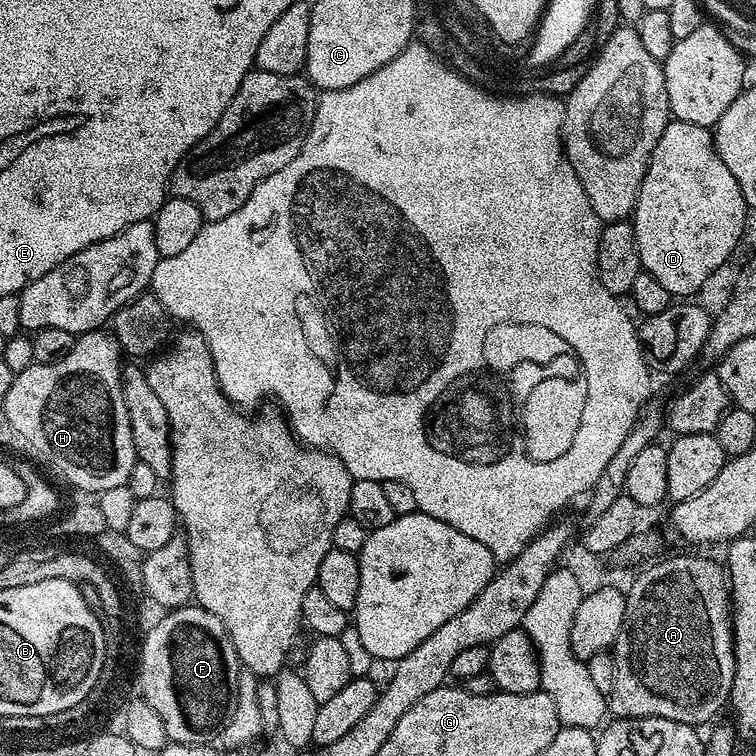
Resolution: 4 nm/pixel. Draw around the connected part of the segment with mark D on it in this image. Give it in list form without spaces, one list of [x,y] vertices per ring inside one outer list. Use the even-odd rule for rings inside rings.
[[[677,119],[669,122],[666,130],[662,130],[662,138],[658,138],[658,146],[654,146],[654,154],[648,163],[648,173],[642,178],[642,186],[636,199],[636,211],[631,217],[632,229],[636,232],[636,241],[638,242],[641,269],[654,278],[658,278],[658,283],[666,286],[666,290],[673,298],[695,297],[692,295],[731,258],[732,251],[739,246],[740,239],[744,236],[744,219],[747,216],[750,216],[750,209],[744,204],[742,190],[738,190],[738,182],[734,182],[734,174],[730,174],[730,170],[726,170],[726,162],[722,162],[722,158],[718,158],[713,133],[709,129],[694,126],[690,122],[682,122]]]

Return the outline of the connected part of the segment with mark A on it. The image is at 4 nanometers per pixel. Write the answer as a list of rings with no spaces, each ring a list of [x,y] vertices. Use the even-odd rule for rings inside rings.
[[[668,556],[657,564],[649,566],[645,572],[636,576],[632,589],[626,592],[626,618],[622,622],[622,630],[618,634],[614,645],[616,658],[616,669],[618,678],[614,681],[614,690],[610,697],[610,712],[613,717],[626,720],[637,720],[638,718],[670,718],[670,722],[682,722],[693,726],[701,726],[707,720],[712,720],[720,712],[720,707],[729,703],[732,695],[732,683],[736,673],[736,641],[732,634],[732,598],[730,585],[723,567],[720,568],[712,560],[704,556]]]

